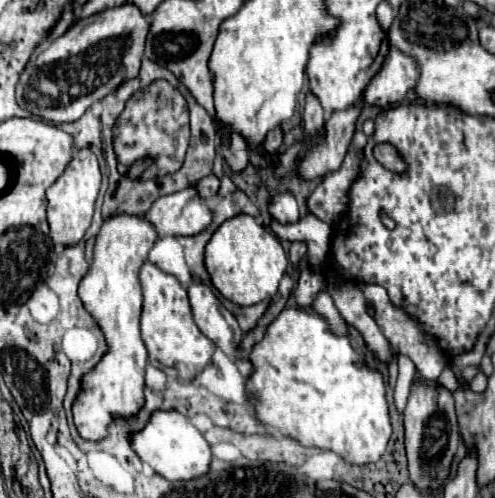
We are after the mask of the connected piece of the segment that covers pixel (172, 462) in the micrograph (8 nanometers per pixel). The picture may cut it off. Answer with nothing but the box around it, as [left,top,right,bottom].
[132,412,212,482]

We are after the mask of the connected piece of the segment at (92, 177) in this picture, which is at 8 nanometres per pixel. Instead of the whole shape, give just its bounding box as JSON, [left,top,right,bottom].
[46,148,102,246]

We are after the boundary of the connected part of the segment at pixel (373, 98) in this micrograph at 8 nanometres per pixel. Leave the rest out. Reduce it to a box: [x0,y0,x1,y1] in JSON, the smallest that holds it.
[364,48,418,108]

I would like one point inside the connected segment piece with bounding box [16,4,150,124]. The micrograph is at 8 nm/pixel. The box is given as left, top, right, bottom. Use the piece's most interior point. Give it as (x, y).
(97, 55)

